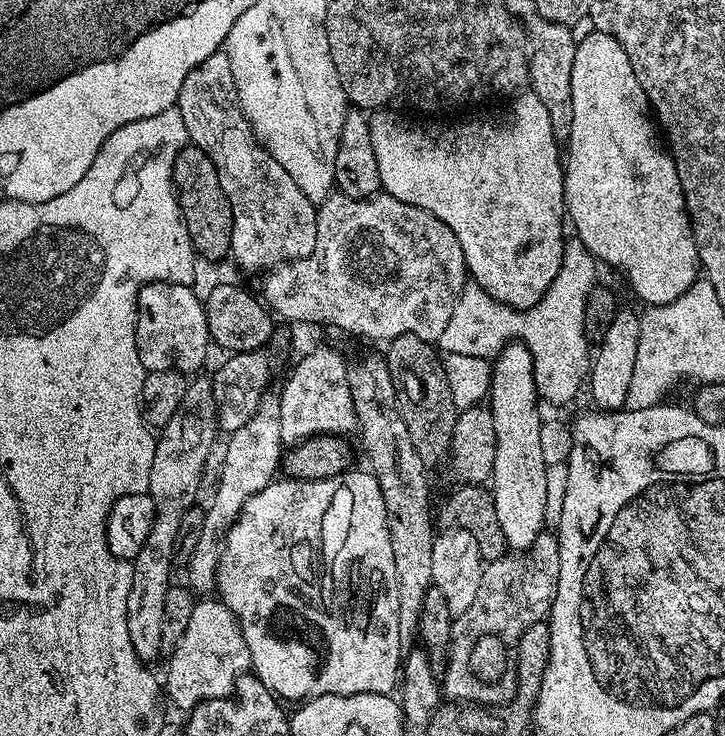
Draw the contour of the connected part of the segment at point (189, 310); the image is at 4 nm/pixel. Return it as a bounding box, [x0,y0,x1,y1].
[136,280,210,374]

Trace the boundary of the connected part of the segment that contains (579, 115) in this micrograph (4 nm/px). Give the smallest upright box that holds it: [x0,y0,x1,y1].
[563,30,700,305]

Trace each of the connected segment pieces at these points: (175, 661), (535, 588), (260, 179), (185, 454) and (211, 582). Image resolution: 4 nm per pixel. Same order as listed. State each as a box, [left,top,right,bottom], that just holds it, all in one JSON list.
[[166,598,252,710],[442,531,560,706],[178,50,318,274],[126,377,219,662],[186,394,285,590]]

